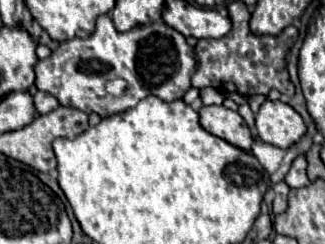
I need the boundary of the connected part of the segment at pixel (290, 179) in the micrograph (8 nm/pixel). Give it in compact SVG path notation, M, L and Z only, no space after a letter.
M299 155L293 161L289 173L285 175L285 183L289 187L305 187L305 185L309 185L309 179L307 179L307 159L305 159L305 155Z

